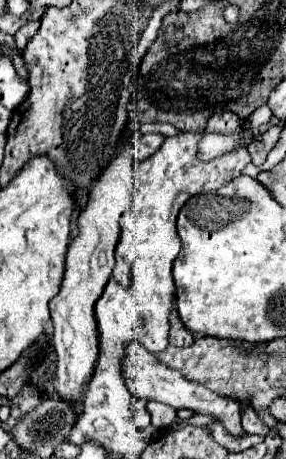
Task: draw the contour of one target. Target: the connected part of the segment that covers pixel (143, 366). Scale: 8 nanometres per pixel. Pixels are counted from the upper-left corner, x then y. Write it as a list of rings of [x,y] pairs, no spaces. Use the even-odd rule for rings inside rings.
[[[131,343],[127,347],[127,353],[123,357],[123,375],[127,379],[127,387],[129,387],[131,395],[137,397],[137,399],[161,401],[161,403],[171,405],[177,411],[179,409],[191,409],[195,413],[207,413],[207,415],[215,417],[215,421],[221,423],[233,439],[241,439],[241,437],[247,435],[243,425],[241,425],[241,405],[237,401],[219,397],[213,391],[209,391],[207,387],[203,387],[201,383],[187,381],[177,371],[173,371],[167,365],[159,363],[157,357],[149,351],[145,351],[145,347],[141,347],[139,343]]]

